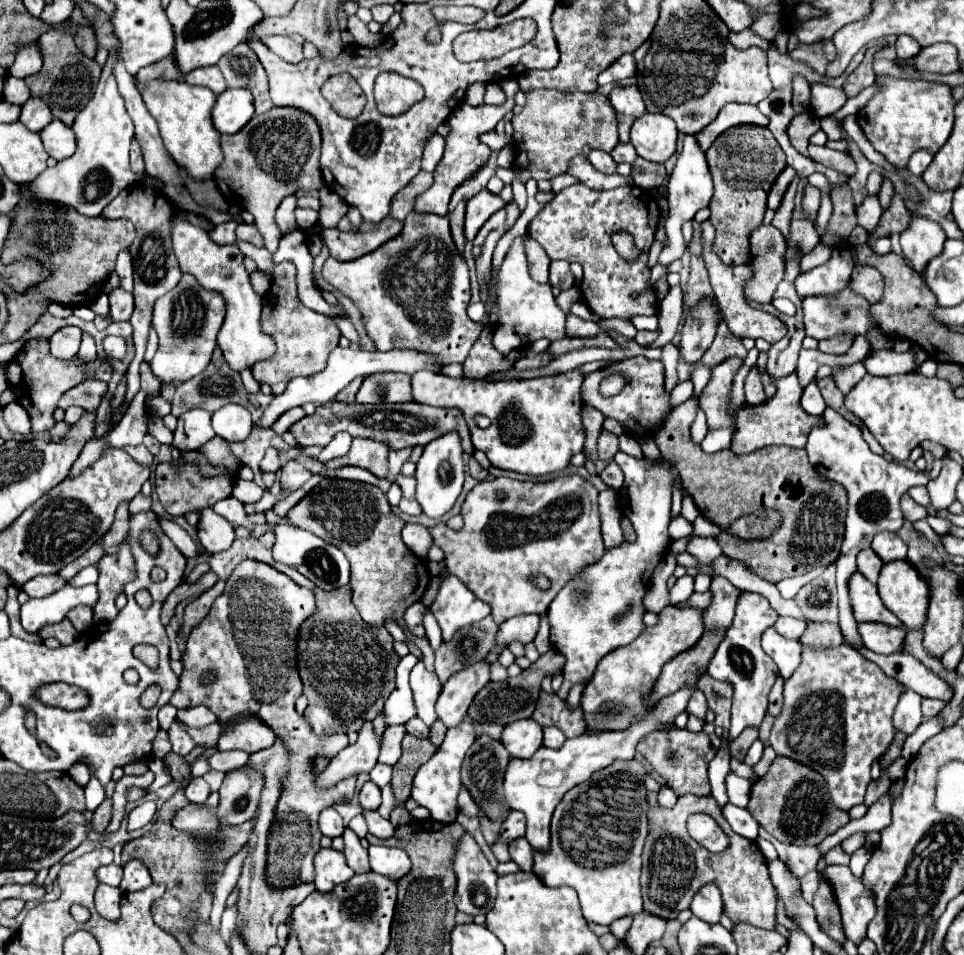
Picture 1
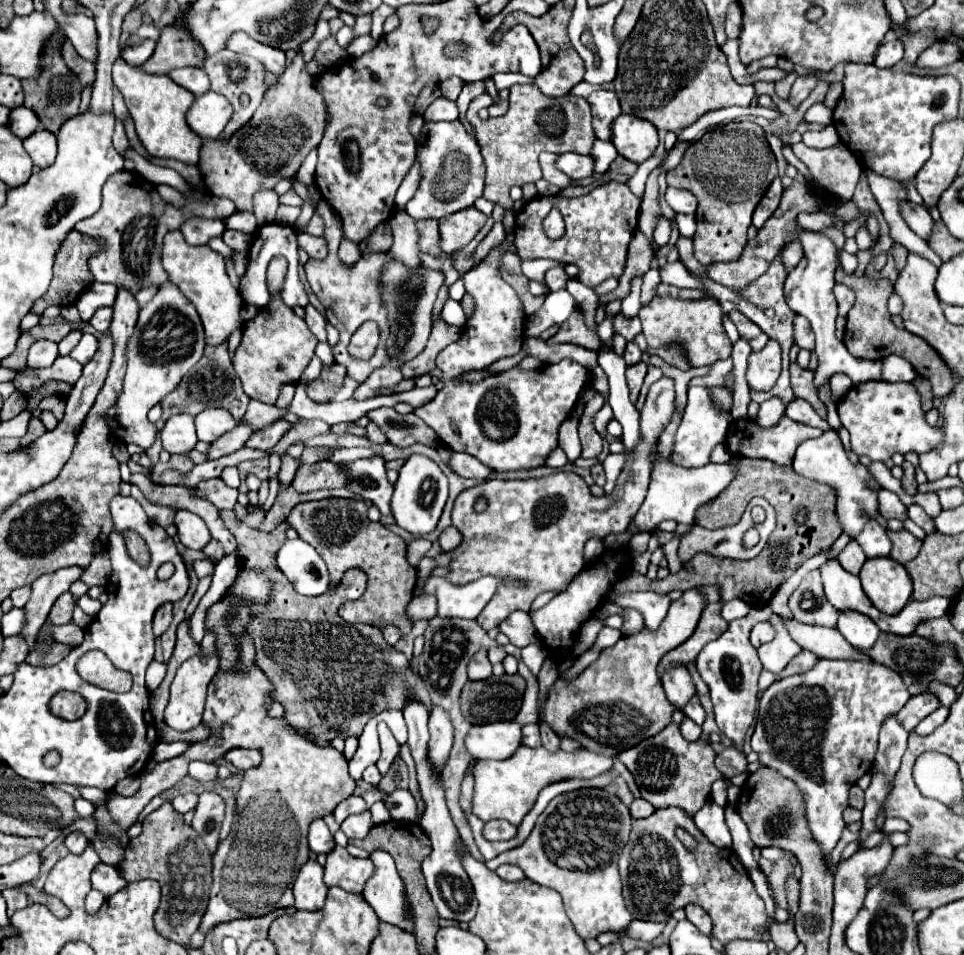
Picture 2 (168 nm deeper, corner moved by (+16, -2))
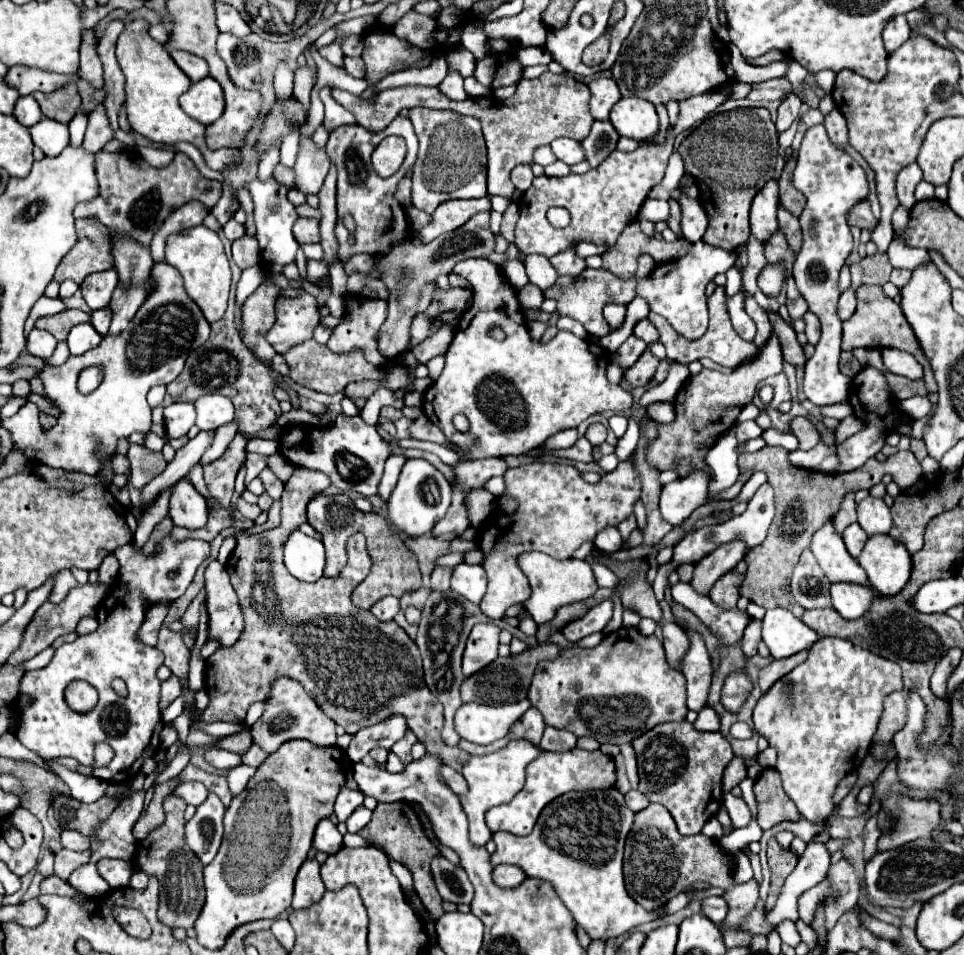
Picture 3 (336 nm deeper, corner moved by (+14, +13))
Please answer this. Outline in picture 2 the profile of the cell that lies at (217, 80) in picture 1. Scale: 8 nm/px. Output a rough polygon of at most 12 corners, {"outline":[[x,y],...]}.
{"outline":[[184,67],[170,73],[172,81],[196,97],[210,89],[202,67]]}

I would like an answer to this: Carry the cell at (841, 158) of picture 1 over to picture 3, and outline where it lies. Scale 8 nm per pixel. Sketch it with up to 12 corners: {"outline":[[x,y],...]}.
{"outline":[[838,108],[826,116],[830,140],[844,148],[848,142],[846,118]]}

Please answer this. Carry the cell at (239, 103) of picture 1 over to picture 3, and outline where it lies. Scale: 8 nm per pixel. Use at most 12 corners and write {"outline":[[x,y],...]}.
{"outline":[[214,78],[192,84],[180,96],[190,118],[208,126],[224,112]]}

